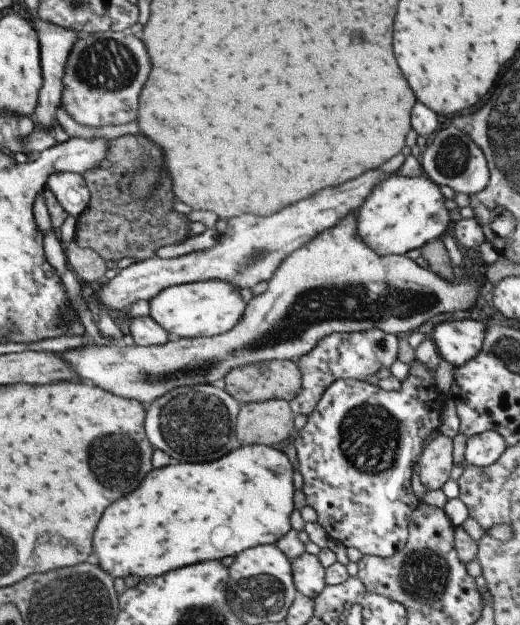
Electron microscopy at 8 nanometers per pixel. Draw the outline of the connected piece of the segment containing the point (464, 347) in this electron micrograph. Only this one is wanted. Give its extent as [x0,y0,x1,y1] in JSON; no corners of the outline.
[429,320,485,367]

